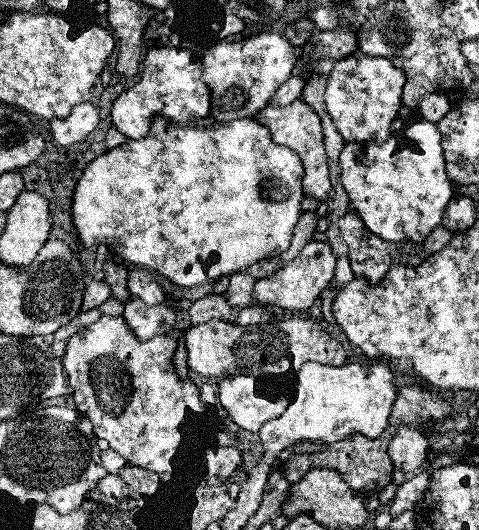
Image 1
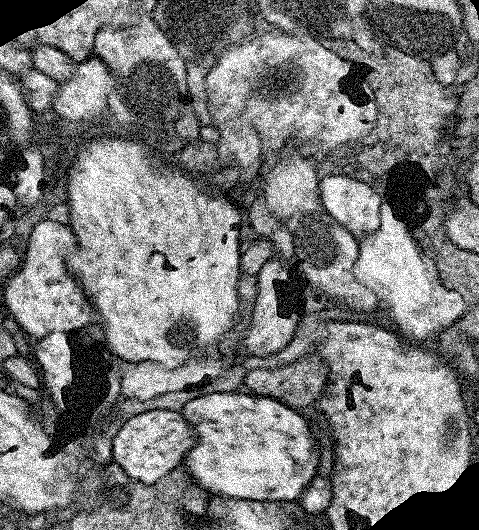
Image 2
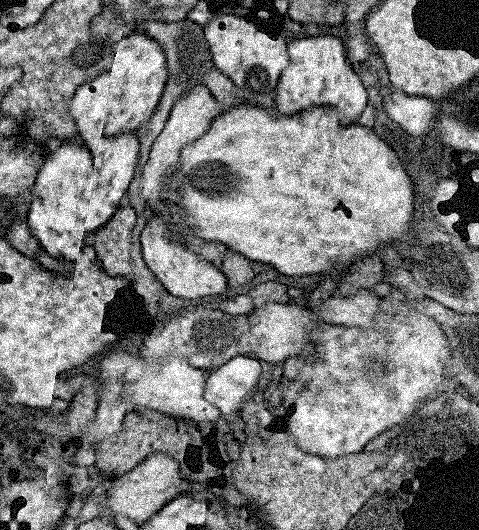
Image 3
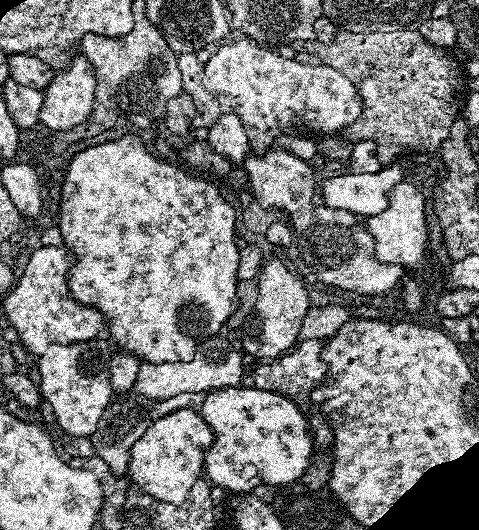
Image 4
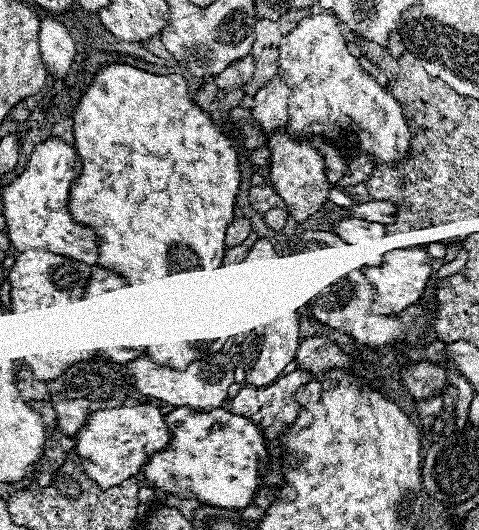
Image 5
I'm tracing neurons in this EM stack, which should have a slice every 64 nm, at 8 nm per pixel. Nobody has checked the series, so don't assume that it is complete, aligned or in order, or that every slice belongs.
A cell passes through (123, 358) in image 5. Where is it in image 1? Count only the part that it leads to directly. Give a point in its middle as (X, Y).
(287, 93)

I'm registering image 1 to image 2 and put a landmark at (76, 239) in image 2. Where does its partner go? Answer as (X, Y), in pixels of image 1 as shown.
(138, 138)

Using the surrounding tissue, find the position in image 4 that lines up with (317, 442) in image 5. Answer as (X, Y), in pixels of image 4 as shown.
(356, 389)

